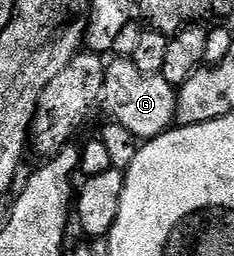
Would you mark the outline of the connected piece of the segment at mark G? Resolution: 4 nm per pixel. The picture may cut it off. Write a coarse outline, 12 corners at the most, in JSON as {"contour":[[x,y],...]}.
{"contour":[[130,58],[107,63],[111,117],[140,142],[170,131],[175,85]]}

